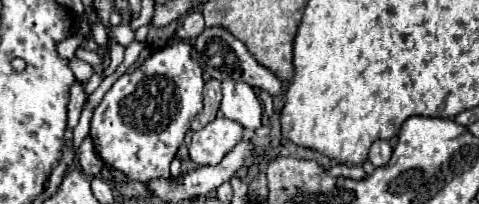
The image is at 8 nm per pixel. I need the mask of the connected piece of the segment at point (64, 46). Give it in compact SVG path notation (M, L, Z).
M70 36L68 40L62 40L60 44L58 44L58 54L60 54L60 58L64 58L64 60L72 60L74 58L74 50L80 46L80 38L76 38L76 36Z

